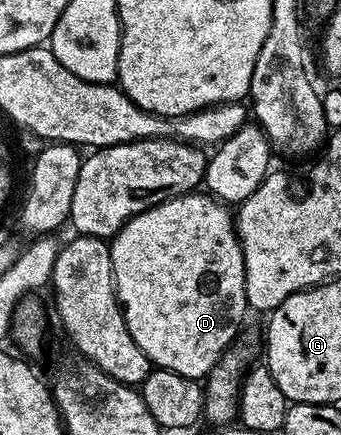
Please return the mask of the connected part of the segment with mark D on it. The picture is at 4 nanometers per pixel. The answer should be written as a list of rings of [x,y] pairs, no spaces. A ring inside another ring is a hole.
[[[187,193],[177,195],[175,199],[165,199],[144,213],[132,217],[109,240],[112,257],[112,273],[114,274],[114,292],[118,295],[118,303],[122,307],[122,316],[128,325],[128,333],[132,333],[132,341],[144,349],[155,368],[180,373],[180,377],[188,377],[199,381],[205,380],[210,370],[218,364],[228,348],[239,338],[238,326],[242,318],[248,315],[246,306],[246,278],[244,277],[244,253],[238,240],[238,232],[234,229],[235,216],[227,204],[217,200],[209,193]]]

